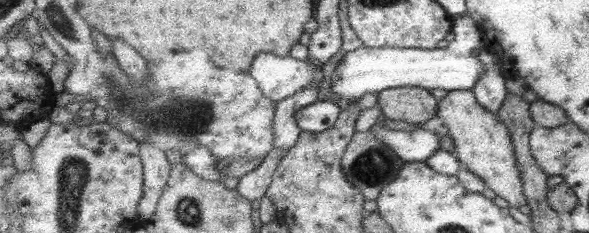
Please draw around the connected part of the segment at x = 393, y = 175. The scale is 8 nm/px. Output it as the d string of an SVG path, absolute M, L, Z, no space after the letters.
M371 129L356 132L342 161L345 177L365 194L365 199L375 200L387 185L399 177L399 171L405 167L405 163L381 138L375 138L375 132L371 132Z

